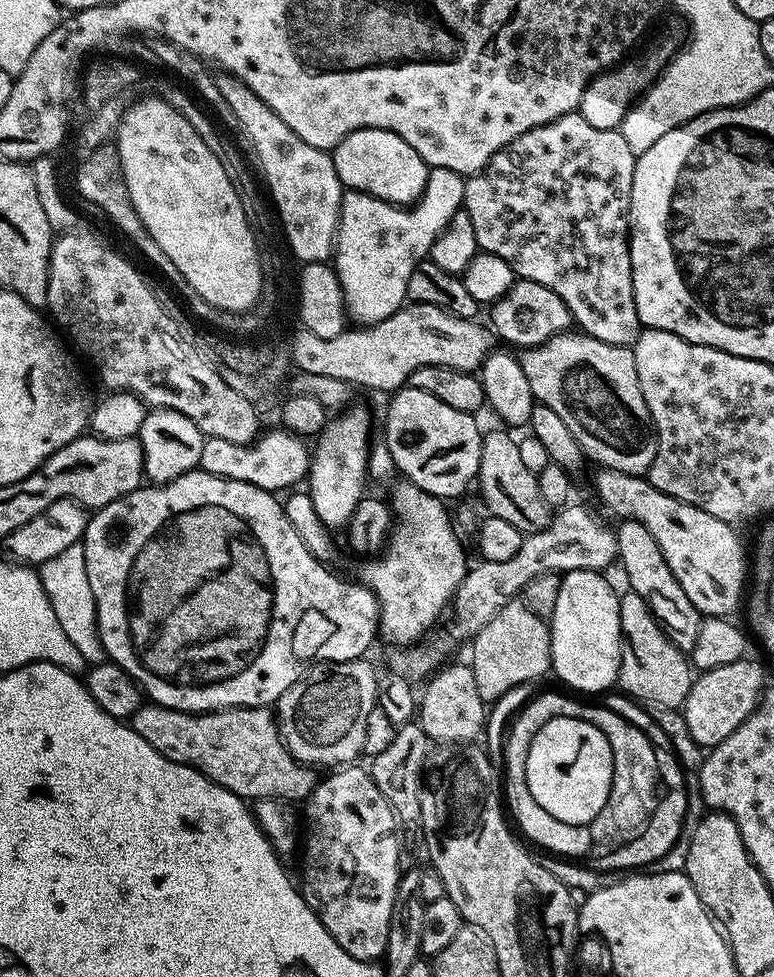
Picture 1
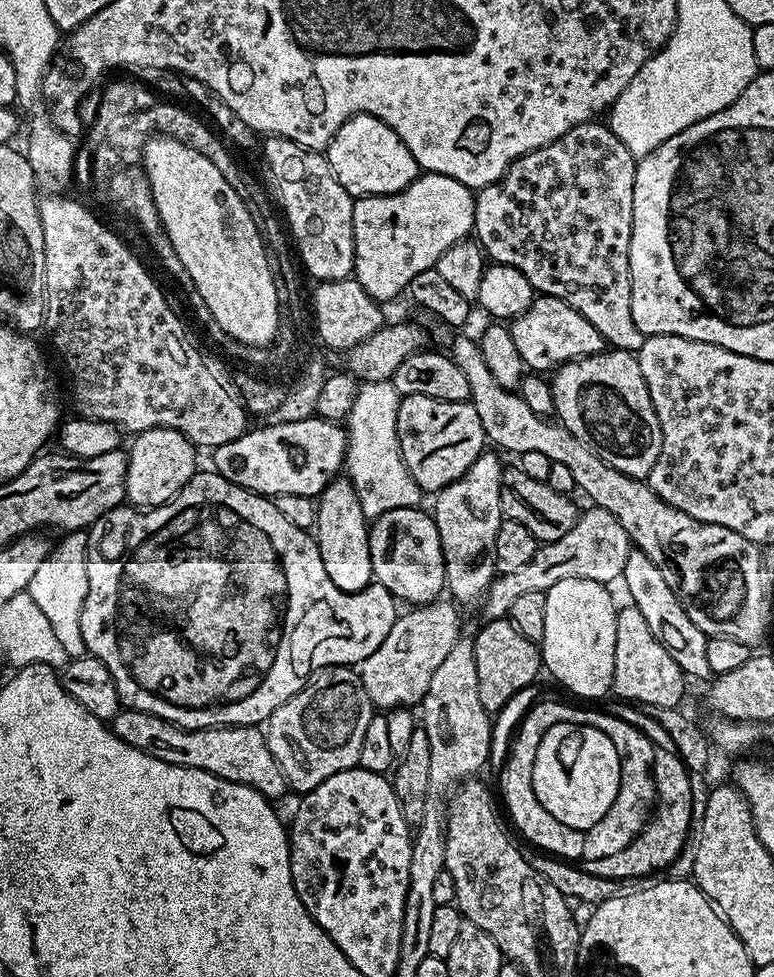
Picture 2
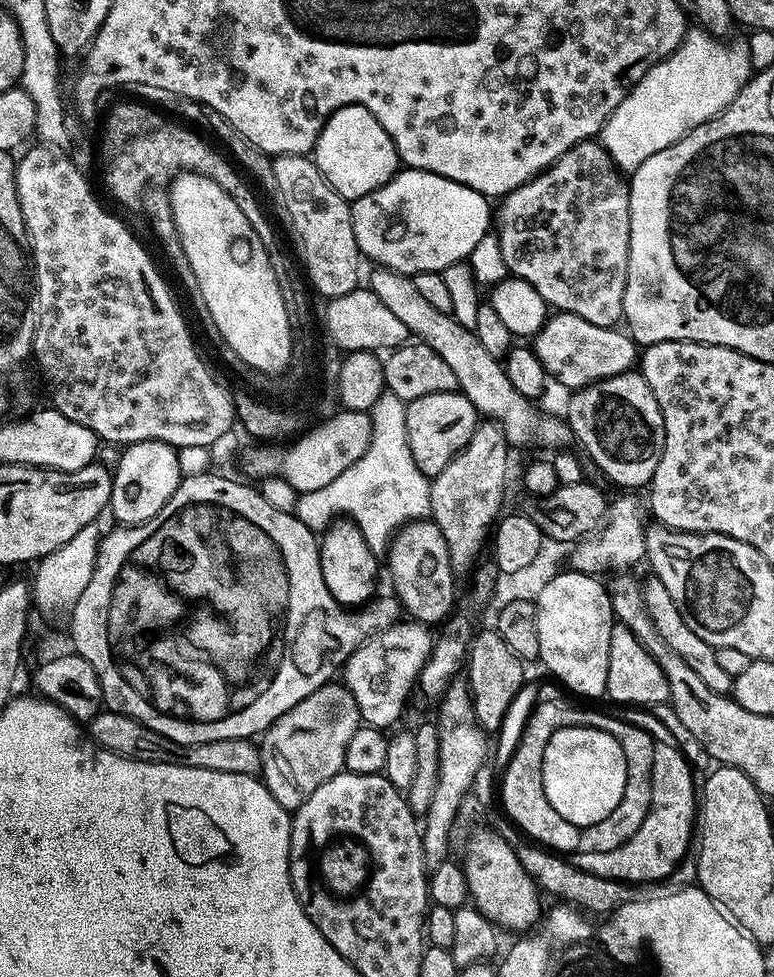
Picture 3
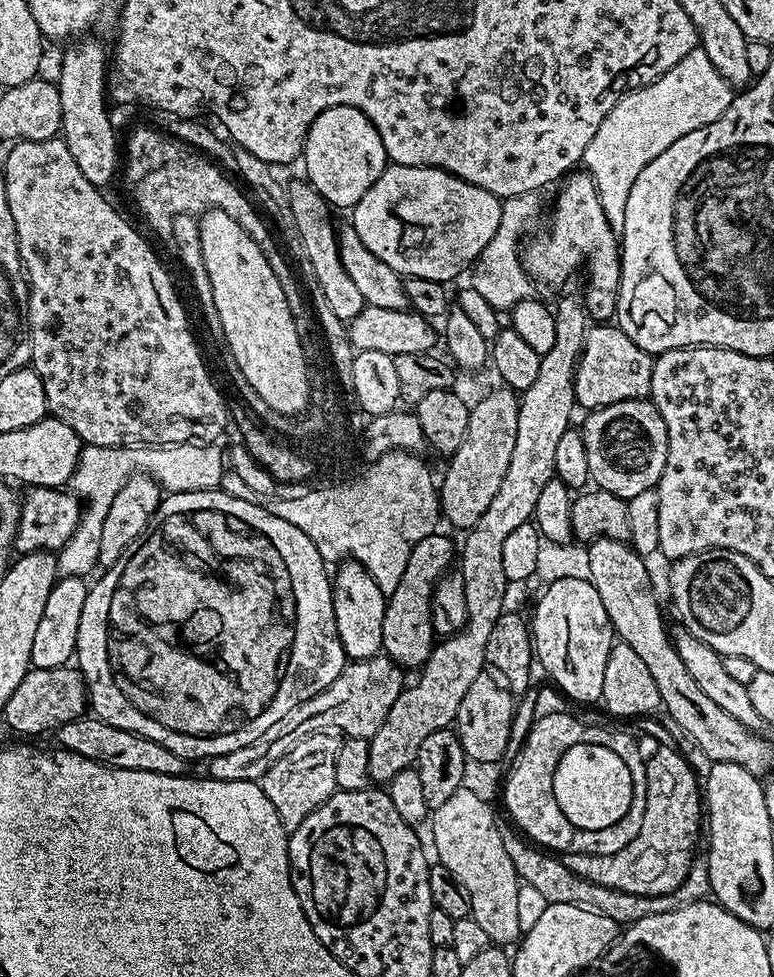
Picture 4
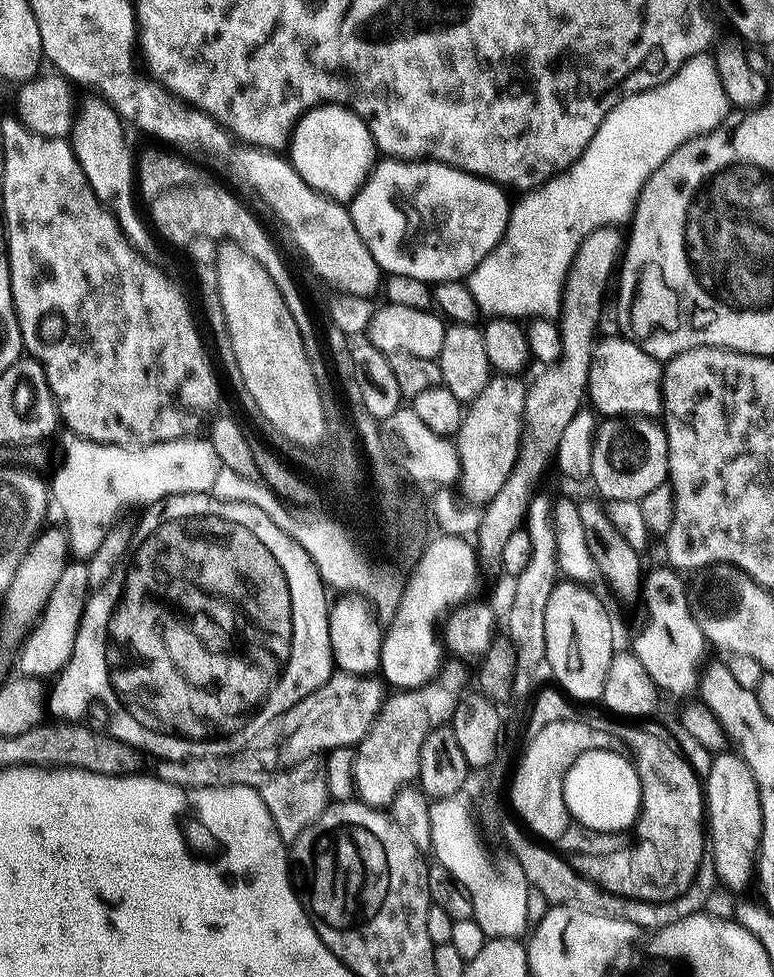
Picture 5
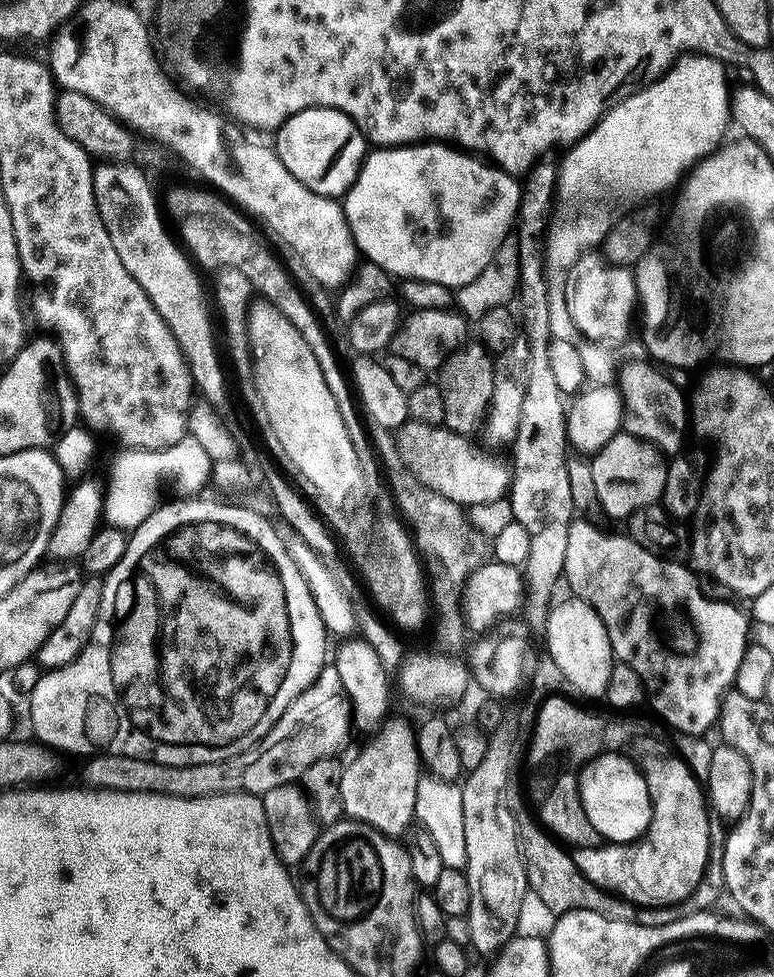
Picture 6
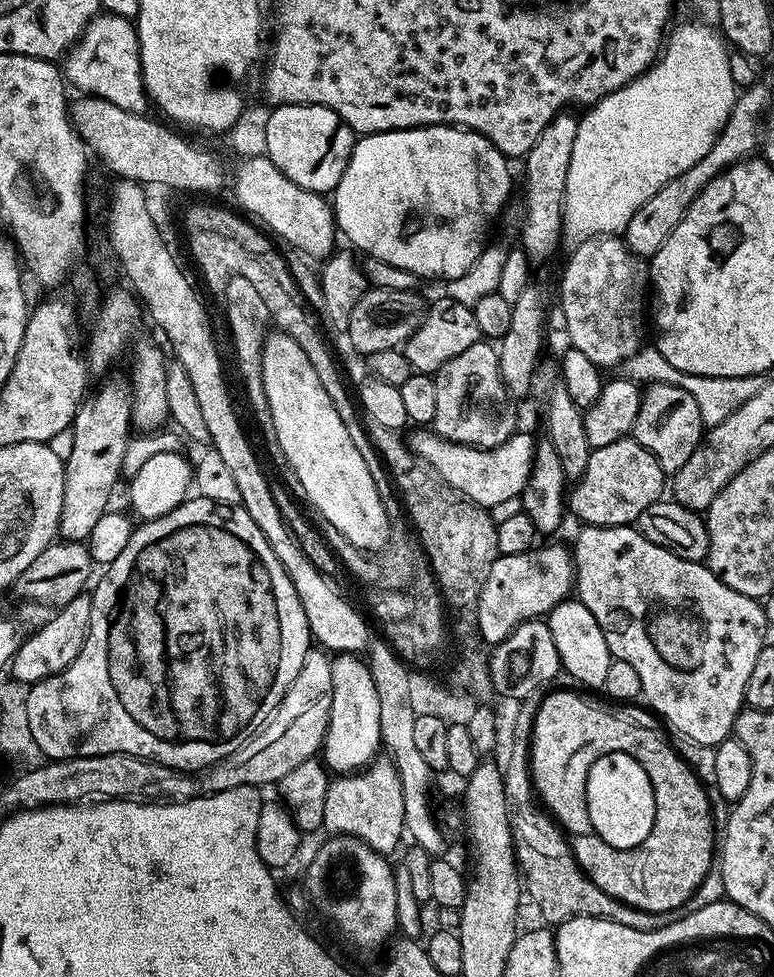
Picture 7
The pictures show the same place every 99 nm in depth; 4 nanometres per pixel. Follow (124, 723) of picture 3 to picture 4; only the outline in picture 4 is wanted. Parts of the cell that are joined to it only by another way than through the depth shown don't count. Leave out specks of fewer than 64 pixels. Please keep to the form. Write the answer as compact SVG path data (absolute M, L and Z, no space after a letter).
M92 714L79 716L55 729L55 743L67 752L82 754L82 758L90 758L94 762L104 764L108 768L122 770L142 770L143 772L157 772L167 776L182 776L186 772L186 762L178 754L158 746L150 738L142 738L133 732L118 730L118 726L110 726Z

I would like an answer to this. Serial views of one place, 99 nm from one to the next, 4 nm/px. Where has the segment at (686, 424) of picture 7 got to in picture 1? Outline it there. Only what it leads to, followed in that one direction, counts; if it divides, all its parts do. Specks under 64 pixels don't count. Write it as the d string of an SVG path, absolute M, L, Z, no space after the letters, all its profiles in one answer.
M517 279L490 305L492 324L490 328L497 337L500 336L508 344L517 344L517 349L537 348L540 344L569 331L574 321L566 302L554 294L554 290L546 290L546 286L538 286L538 282Z

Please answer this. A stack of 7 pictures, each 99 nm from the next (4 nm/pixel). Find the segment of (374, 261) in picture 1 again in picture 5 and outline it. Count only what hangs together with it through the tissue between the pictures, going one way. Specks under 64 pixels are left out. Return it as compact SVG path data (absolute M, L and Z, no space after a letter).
M384 158L352 197L350 211L358 234L385 273L418 278L431 286L447 280L464 280L496 248L508 225L510 200L504 197L504 192L501 185L460 168L451 168L449 164L429 159Z

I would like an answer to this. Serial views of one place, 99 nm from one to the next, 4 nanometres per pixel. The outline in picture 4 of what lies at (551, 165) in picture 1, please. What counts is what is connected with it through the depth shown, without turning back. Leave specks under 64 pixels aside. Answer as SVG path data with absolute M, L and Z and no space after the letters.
M573 171L563 184L564 189L557 194L556 205L552 208L552 232L544 232L533 240L525 239L520 262L537 285L564 284L584 263L588 263L588 285L582 288L584 306L593 321L611 321L616 314L620 293L622 244L617 229L608 220L600 201L598 186L587 171Z

